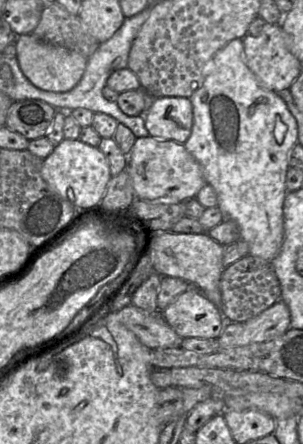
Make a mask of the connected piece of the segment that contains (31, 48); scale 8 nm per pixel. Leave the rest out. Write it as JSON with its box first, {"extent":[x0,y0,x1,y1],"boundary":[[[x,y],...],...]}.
{"extent":[16,34,88,92],"boundary":[[[22,34],[16,39],[16,57],[23,74],[40,89],[52,92],[67,92],[82,78],[88,58],[66,47],[37,38],[34,34]]]}

